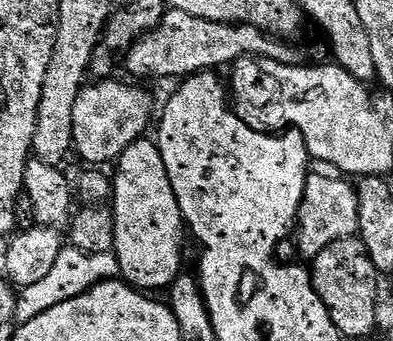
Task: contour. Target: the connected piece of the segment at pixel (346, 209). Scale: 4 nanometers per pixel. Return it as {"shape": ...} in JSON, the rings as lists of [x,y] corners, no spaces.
{"shape":[[[310,173],[307,185],[303,189],[303,201],[297,214],[295,239],[297,235],[297,251],[302,255],[300,258],[305,261],[311,261],[316,255],[323,253],[327,245],[335,241],[352,239],[359,232],[359,197],[356,186],[348,178],[329,175]]]}

